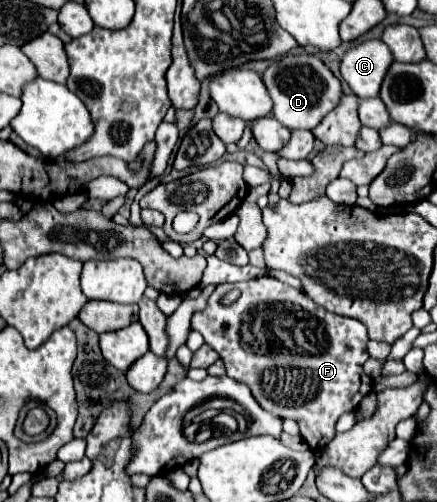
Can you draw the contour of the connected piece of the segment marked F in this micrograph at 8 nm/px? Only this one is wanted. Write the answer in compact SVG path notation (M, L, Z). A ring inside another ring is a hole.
M259 276L255 280L217 286L209 296L205 310L193 314L191 328L201 332L205 342L219 352L227 374L251 388L261 408L273 416L291 418L301 426L301 436L313 452L319 452L325 444L329 444L329 440L333 440L339 416L355 410L363 396L373 390L373 378L363 372L363 364L369 358L367 328L355 318L327 312L319 304L313 304L305 292L295 290L273 276ZM231 290L239 290L241 296L229 306L221 304L221 298Z

